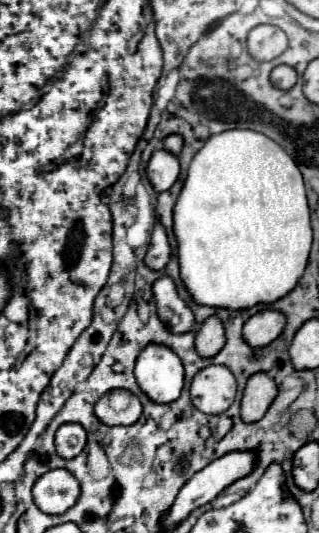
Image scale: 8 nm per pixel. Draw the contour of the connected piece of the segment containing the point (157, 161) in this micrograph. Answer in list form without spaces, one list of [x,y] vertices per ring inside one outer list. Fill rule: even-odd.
[[[157,150],[153,152],[149,164],[147,164],[147,176],[157,192],[169,190],[177,176],[179,176],[179,160],[175,154],[167,150]]]

